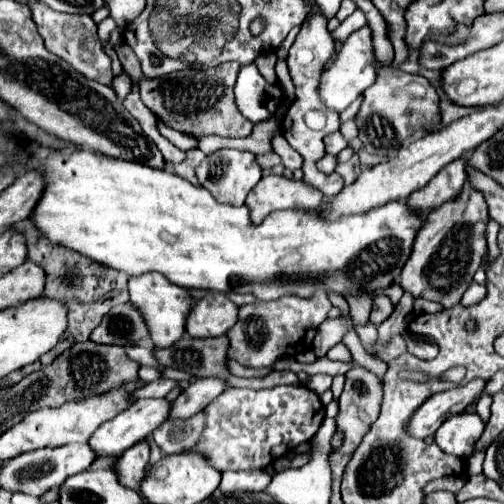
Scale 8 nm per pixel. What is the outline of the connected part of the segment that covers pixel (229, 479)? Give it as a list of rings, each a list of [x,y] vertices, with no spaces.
[[[224,471],[220,481],[220,491],[264,491],[270,483],[270,475],[264,471]]]

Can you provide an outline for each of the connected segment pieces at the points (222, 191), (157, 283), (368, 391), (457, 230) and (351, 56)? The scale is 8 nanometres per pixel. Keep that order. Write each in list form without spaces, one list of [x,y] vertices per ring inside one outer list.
[[[220,149],[216,153],[210,153],[202,165],[196,169],[196,177],[206,187],[218,203],[240,207],[246,199],[246,195],[254,189],[254,185],[260,181],[262,171],[256,163],[256,157],[248,151],[236,151],[236,149]]]
[[[146,273],[146,275],[136,275],[136,277],[128,279],[128,293],[130,293],[130,301],[136,303],[140,307],[140,311],[144,311],[144,319],[148,319],[150,339],[152,339],[154,347],[168,349],[184,335],[186,315],[192,307],[192,299],[186,289],[176,287],[174,283],[168,283],[168,279],[164,279],[164,275]]]
[[[354,365],[346,373],[346,385],[340,395],[340,411],[336,415],[336,425],[338,425],[338,431],[342,433],[342,445],[336,449],[336,453],[352,455],[352,451],[356,451],[362,437],[370,431],[372,423],[378,419],[380,405],[382,405],[382,379],[368,369]]]
[[[468,183],[456,201],[448,201],[442,207],[428,213],[426,223],[420,227],[412,253],[402,269],[400,285],[416,297],[424,297],[440,303],[442,307],[454,307],[460,303],[472,275],[480,267],[482,255],[486,251],[486,221],[488,208],[481,192],[472,189]]]
[[[364,25],[362,29],[354,31],[342,45],[340,57],[336,59],[336,63],[322,73],[320,77],[320,85],[318,85],[318,95],[322,99],[322,103],[336,113],[342,113],[350,103],[354,103],[360,93],[370,87],[376,79],[376,57],[372,51],[372,31],[368,25]]]

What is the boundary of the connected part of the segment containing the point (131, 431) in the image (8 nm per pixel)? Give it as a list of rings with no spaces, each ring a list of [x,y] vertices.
[[[138,399],[126,411],[102,423],[90,437],[94,453],[104,457],[122,455],[134,443],[146,439],[168,417],[170,403],[166,399]]]

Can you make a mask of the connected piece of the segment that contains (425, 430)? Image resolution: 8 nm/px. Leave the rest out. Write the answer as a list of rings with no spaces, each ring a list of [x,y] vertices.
[[[474,379],[464,387],[456,387],[444,393],[434,393],[428,397],[408,419],[406,431],[414,439],[432,439],[436,429],[452,415],[458,415],[468,407],[484,387],[482,379]]]

